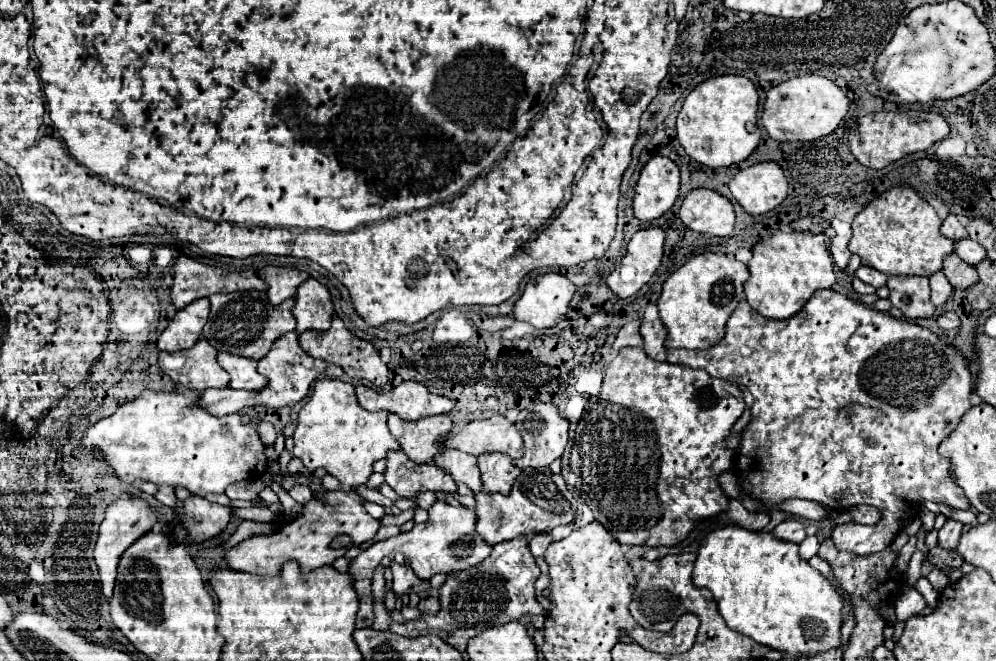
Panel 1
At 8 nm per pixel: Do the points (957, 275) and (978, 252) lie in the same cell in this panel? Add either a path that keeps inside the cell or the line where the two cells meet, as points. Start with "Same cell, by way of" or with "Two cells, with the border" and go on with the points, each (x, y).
Two cells, with the border (954, 252), (956, 253), (956, 255), (959, 255), (966, 263), (968, 263), (968, 265), (975, 266)

